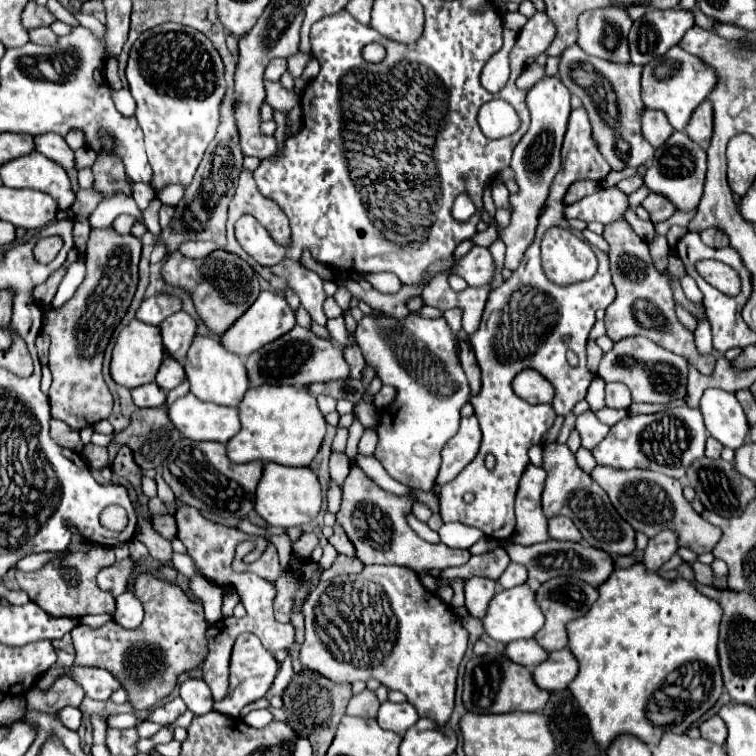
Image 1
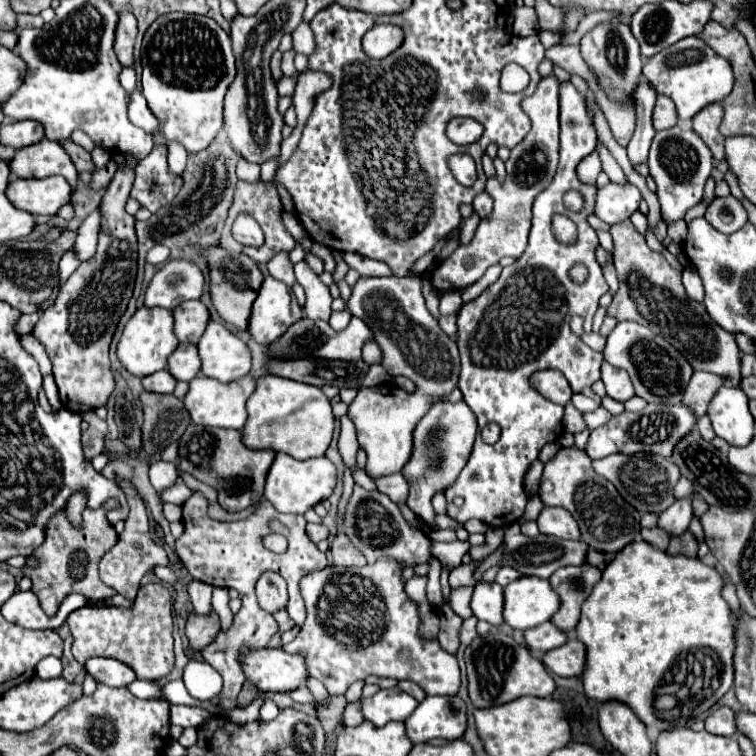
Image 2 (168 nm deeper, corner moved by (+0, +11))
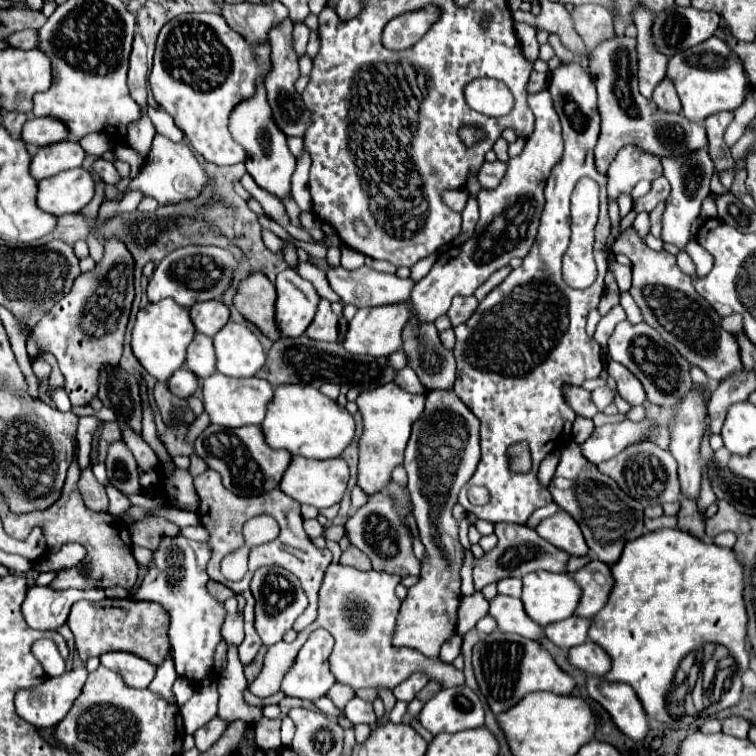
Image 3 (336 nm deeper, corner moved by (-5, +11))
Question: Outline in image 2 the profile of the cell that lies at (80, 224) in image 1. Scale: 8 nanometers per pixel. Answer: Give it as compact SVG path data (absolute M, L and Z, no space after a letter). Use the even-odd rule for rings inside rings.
M41 139L35 145L15 151L13 159L9 161L9 169L21 179L45 179L51 175L61 175L69 181L71 189L77 187L77 169L57 141Z

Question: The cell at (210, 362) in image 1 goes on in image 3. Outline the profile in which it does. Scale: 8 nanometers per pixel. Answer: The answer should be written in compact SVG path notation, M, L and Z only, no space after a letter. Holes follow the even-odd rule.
M226 323L214 335L218 371L228 377L252 377L262 369L266 353L258 337L240 323Z

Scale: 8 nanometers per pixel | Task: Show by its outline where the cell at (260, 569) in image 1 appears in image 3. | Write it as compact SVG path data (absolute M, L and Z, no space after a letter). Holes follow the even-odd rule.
M278 565L256 569L252 583L250 583L250 589L252 589L252 595L256 599L256 605L254 605L256 633L260 635L262 643L266 647L270 647L270 645L282 641L284 633L288 629L292 629L292 623L296 621L296 617L308 607L308 597L304 595L300 581L288 569L278 567Z

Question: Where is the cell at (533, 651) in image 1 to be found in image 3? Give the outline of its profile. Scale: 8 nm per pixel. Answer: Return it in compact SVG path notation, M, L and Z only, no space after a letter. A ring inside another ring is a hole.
M572 615L564 621L548 625L544 631L546 631L546 637L554 645L558 645L562 649L570 649L570 647L582 645L588 639L588 629L590 629L590 619Z

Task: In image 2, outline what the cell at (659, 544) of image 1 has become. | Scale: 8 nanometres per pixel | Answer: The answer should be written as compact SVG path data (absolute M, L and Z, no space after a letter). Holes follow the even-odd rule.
M687 497L687 499L679 499L675 501L669 509L665 509L661 515L659 515L659 523L657 527L663 529L665 533L669 535L683 535L693 519L693 509L691 509L691 499L693 497Z

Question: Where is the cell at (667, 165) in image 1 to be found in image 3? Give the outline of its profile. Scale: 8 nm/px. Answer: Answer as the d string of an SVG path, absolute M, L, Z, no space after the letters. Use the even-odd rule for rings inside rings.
M702 149L682 159L662 159L662 167L664 167L664 177L672 185L672 193L666 199L666 211L662 215L662 241L674 243L676 247L684 249L684 245L694 237L690 231L692 223L698 219L700 205L710 193L710 179L714 175L714 165L708 153Z

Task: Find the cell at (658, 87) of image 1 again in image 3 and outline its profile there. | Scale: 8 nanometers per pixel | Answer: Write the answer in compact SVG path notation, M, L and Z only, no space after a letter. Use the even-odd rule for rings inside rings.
M710 37L704 43L686 49L682 53L676 53L668 61L668 71L666 71L678 91L680 103L682 103L682 113L690 121L704 121L706 117L720 113L720 111L736 111L746 97L746 75L740 57L726 45L726 41L718 37Z

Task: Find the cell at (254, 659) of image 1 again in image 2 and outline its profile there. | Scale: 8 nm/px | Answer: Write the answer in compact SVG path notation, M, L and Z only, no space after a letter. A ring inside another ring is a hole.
M281 647L245 649L239 661L245 679L259 691L291 691L307 677L303 657L289 655Z

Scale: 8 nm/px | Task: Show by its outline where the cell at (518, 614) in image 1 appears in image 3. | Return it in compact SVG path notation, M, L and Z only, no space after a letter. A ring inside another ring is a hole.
M536 571L524 577L522 603L526 613L538 625L550 625L562 619L568 619L578 601L582 597L582 589L568 573L550 573Z

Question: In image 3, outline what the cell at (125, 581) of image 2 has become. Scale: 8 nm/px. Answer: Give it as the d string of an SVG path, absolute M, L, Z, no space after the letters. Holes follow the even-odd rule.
M112 441L106 455L108 479L124 493L142 493L138 483L138 463L124 441Z

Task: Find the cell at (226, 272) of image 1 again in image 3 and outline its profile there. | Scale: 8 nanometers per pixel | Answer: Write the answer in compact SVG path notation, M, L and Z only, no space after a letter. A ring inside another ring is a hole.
M252 273L246 281L240 283L234 297L234 305L246 319L258 325L258 329L266 337L270 337L272 341L278 341L282 337L274 319L276 289L264 273Z

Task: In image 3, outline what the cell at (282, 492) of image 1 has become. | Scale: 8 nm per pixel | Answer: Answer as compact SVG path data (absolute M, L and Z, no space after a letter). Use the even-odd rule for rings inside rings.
M292 457L292 463L280 481L280 489L286 495L290 495L292 499L296 499L298 503L308 503L318 509L324 509L324 507L332 507L342 501L346 485L348 485L348 477L350 477L350 471L348 471L348 465L342 457L326 459L326 461Z

